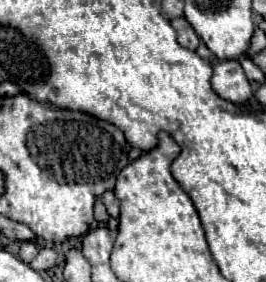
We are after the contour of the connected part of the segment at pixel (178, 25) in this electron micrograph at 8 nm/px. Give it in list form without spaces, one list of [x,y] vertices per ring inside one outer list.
[[[178,17],[178,19],[172,21],[172,27],[178,31],[178,41],[182,43],[182,47],[186,47],[190,51],[196,51],[198,43],[200,43],[200,37],[192,29],[192,25],[184,17]]]

